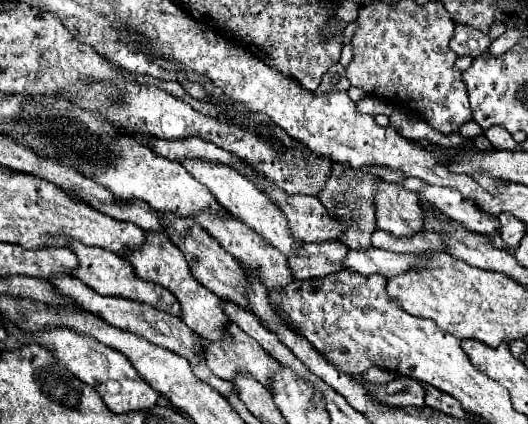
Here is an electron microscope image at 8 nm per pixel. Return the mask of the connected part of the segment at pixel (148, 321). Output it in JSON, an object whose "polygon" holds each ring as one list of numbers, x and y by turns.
{"polygon":[[58,278,58,282,54,282,54,290,58,290,58,294,66,294,66,298,74,298,74,302,78,302,78,306,82,306,86,312,92,312,96,316,100,316,102,320,106,320,108,324,116,326,116,328,122,328,122,330,130,330,142,338,146,338,148,342,156,344,156,346,162,346,166,350,172,350,176,352,178,356,184,356,190,366,192,366,192,372,204,380,206,384,210,384,212,388,216,388,222,396,226,396,234,384,232,382,226,382,218,376,214,376,208,366,206,366,206,360,204,360,204,354,202,350,196,346,196,338,198,334,194,334,188,326,184,326,184,322,172,314,166,314,162,310,156,310,152,308,150,304,142,304,142,302,136,302,136,300,128,300,128,298,120,298,120,296,102,296,98,294,96,290,92,290,90,286,86,286,84,282,80,282,78,278]]}

